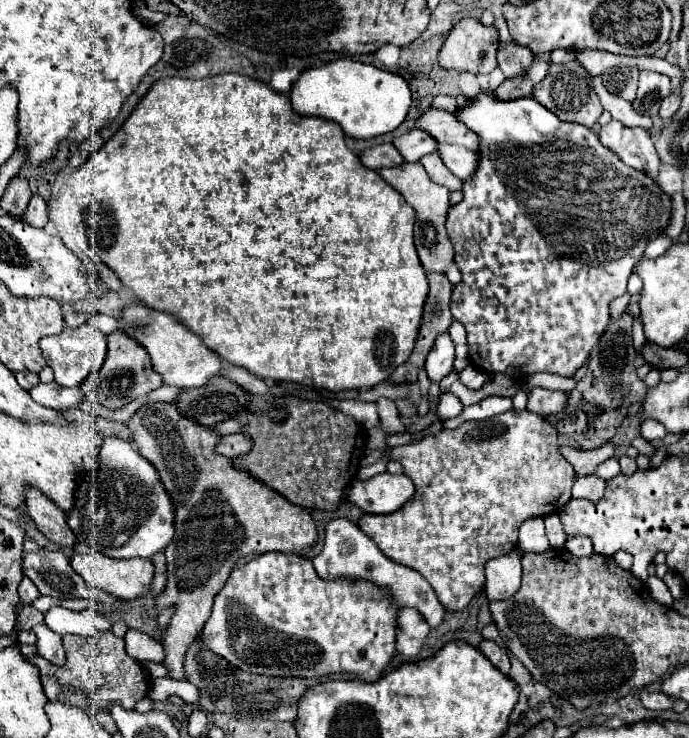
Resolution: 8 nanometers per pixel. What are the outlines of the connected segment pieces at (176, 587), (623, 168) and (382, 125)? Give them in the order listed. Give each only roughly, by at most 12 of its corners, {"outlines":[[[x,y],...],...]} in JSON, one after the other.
{"outlines":[[[173,403],[131,417],[175,505],[157,613],[167,677],[239,558],[317,529]],[[487,89],[447,213],[469,361],[573,377],[671,201]],[[335,59],[301,71],[295,113],[347,137],[397,129],[411,91],[391,71]]]}

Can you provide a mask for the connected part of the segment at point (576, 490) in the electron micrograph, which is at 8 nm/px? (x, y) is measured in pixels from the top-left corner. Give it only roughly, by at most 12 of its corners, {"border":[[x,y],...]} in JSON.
{"border":[[597,475],[577,477],[572,497],[597,503],[607,481]]}

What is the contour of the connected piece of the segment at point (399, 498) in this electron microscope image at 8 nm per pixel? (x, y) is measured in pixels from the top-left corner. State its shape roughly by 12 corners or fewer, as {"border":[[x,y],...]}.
{"border":[[407,475],[353,481],[347,501],[393,513],[415,493]]}

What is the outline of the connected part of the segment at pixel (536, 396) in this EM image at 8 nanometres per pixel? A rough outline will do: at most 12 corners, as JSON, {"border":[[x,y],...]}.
{"border":[[543,387],[529,391],[527,409],[553,417],[567,405],[567,393]]}

